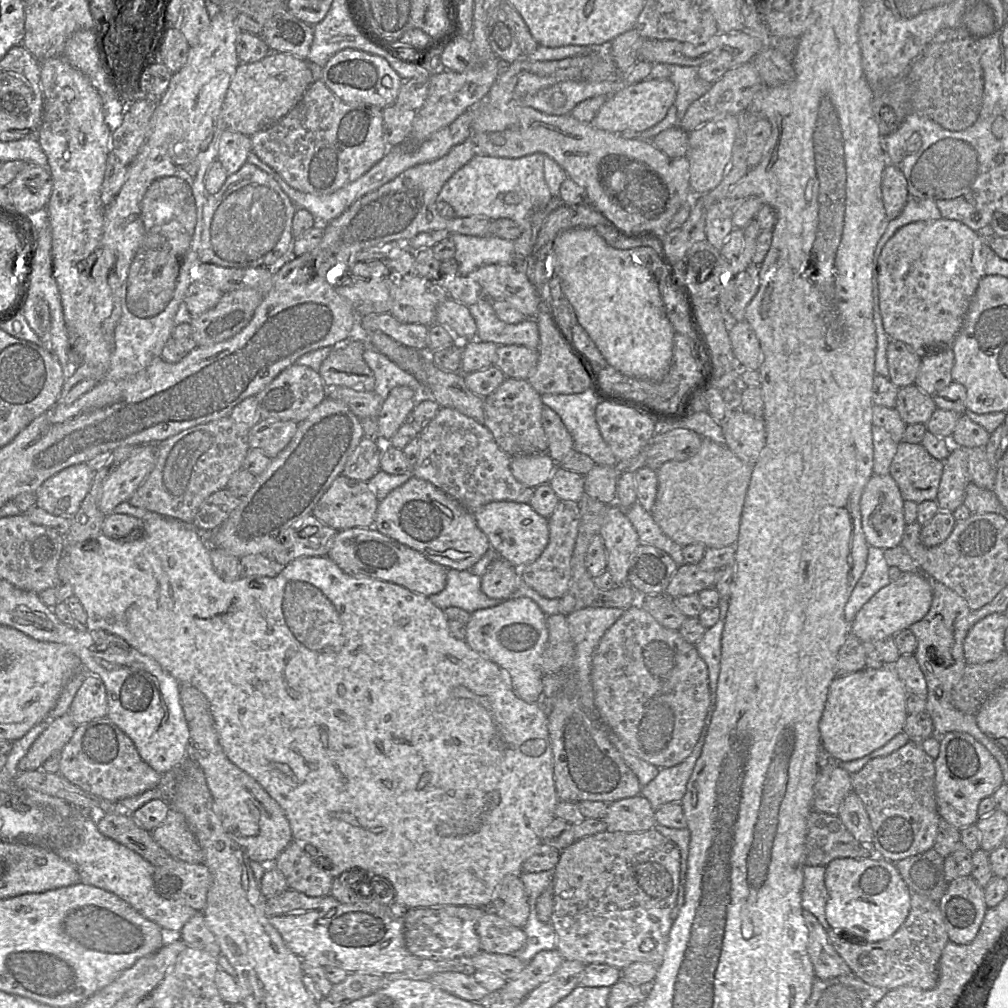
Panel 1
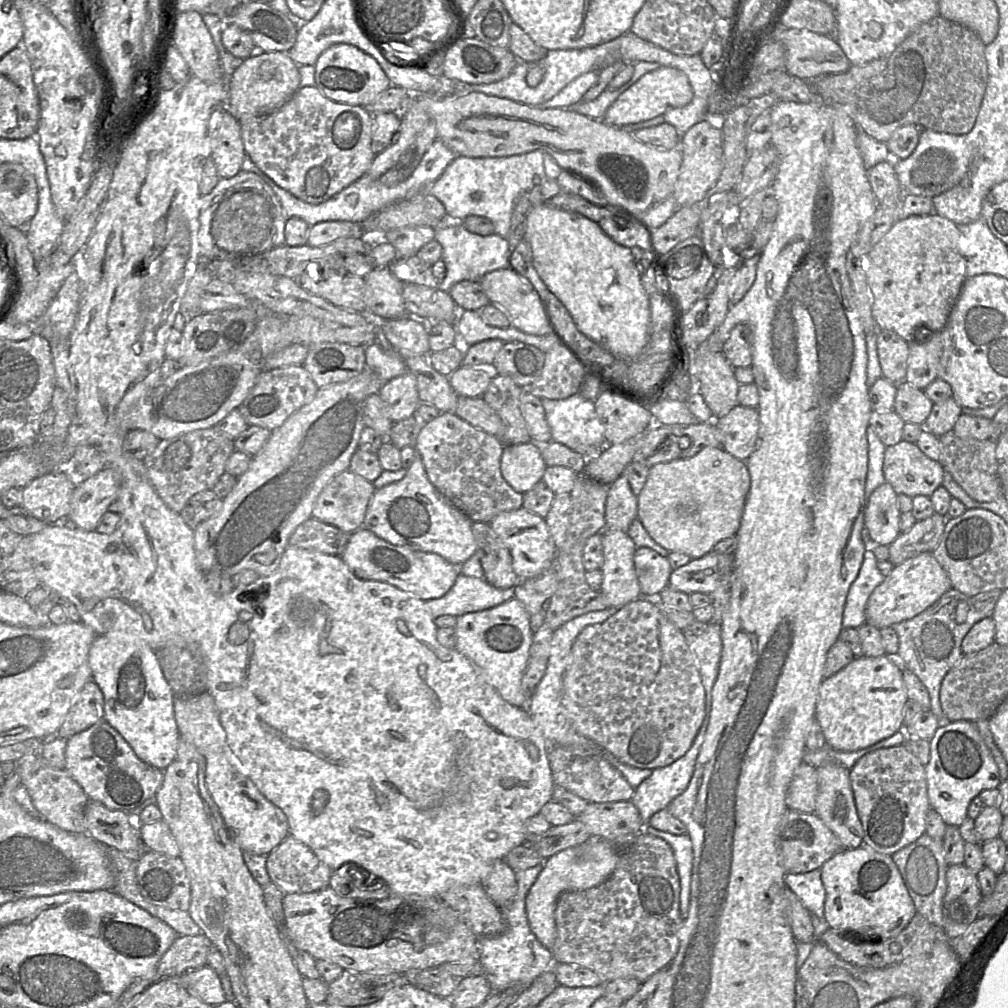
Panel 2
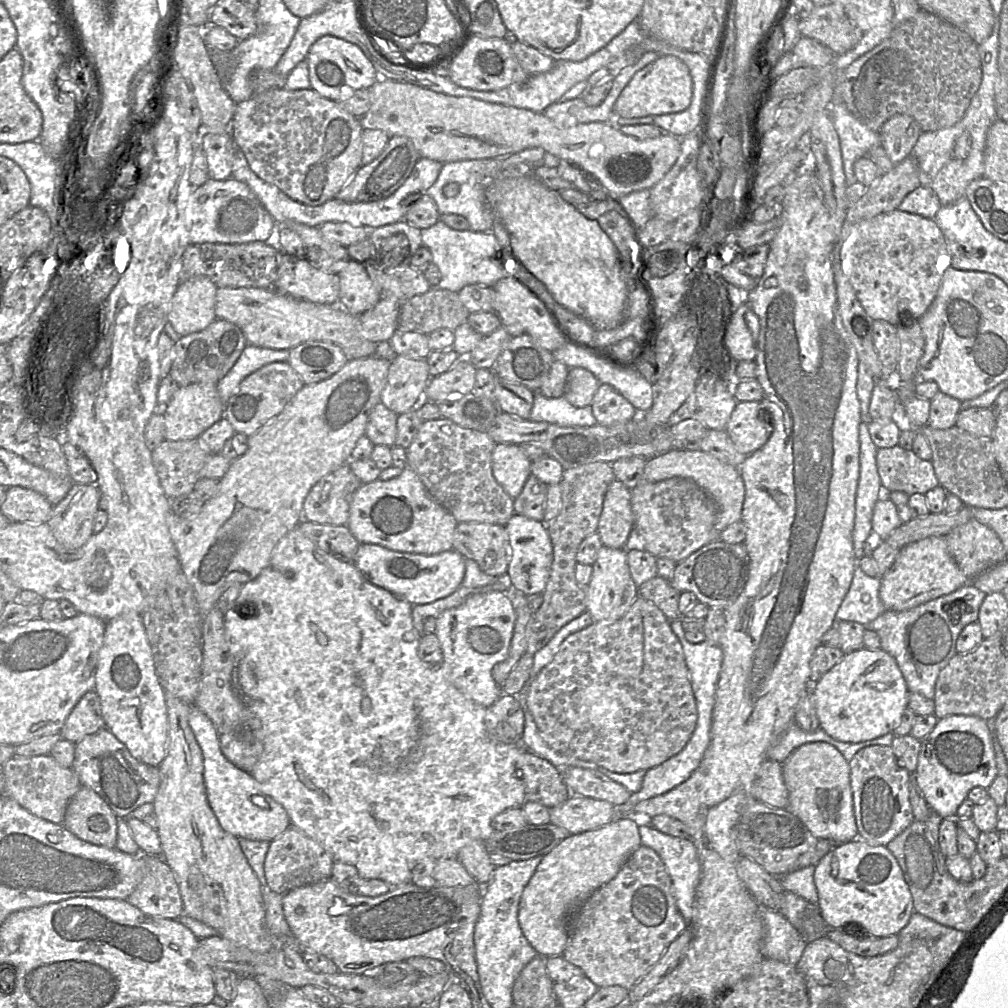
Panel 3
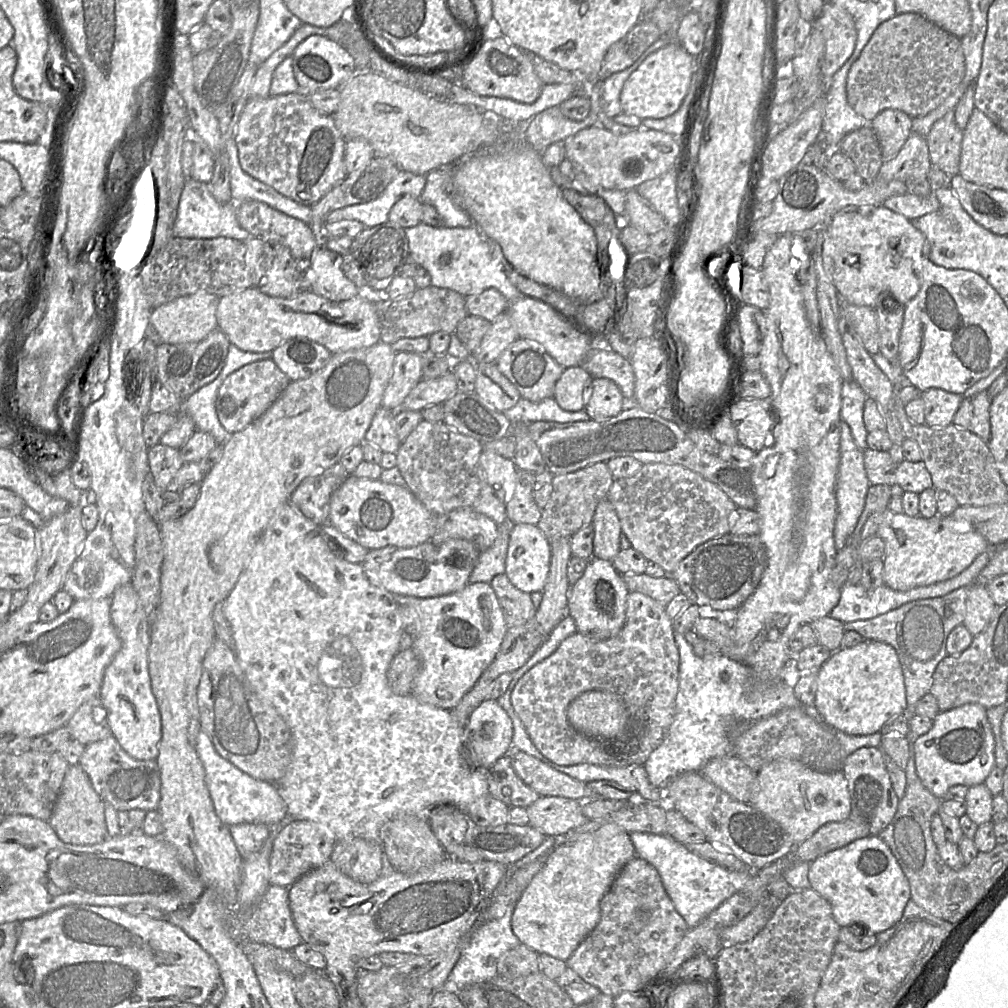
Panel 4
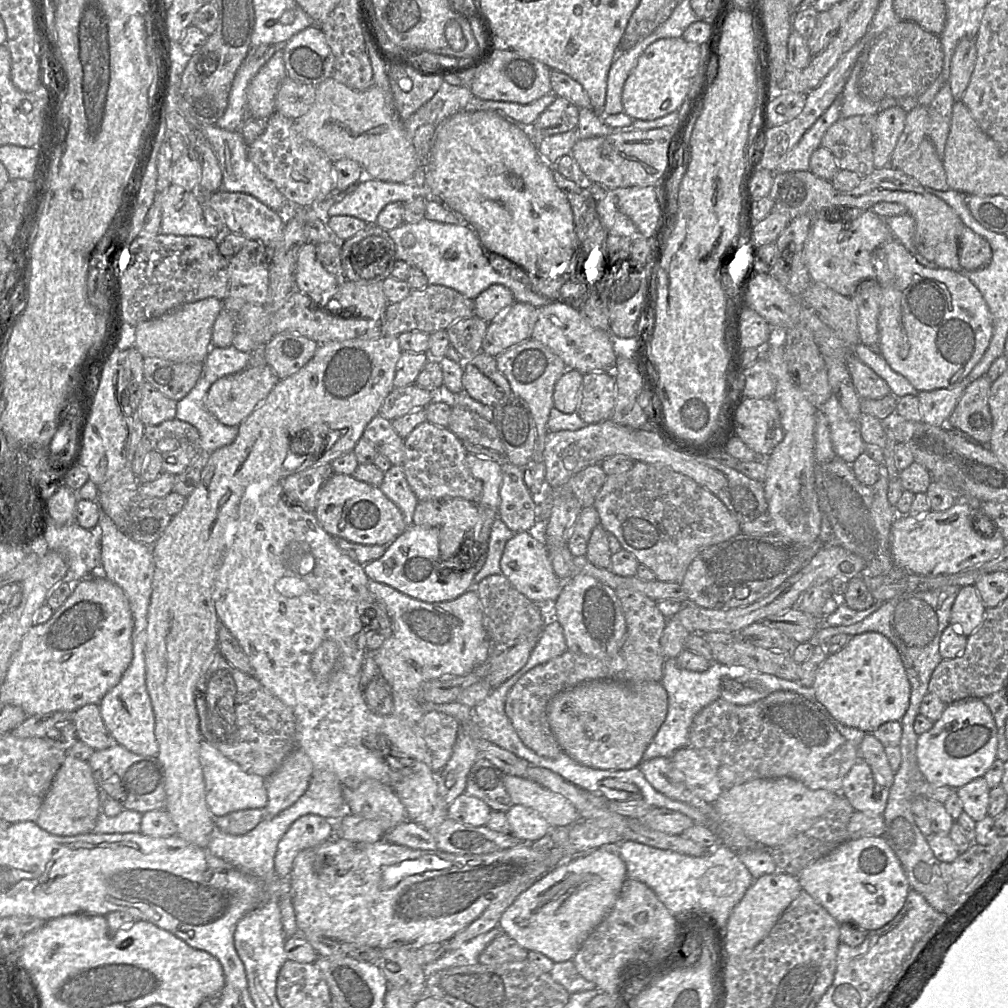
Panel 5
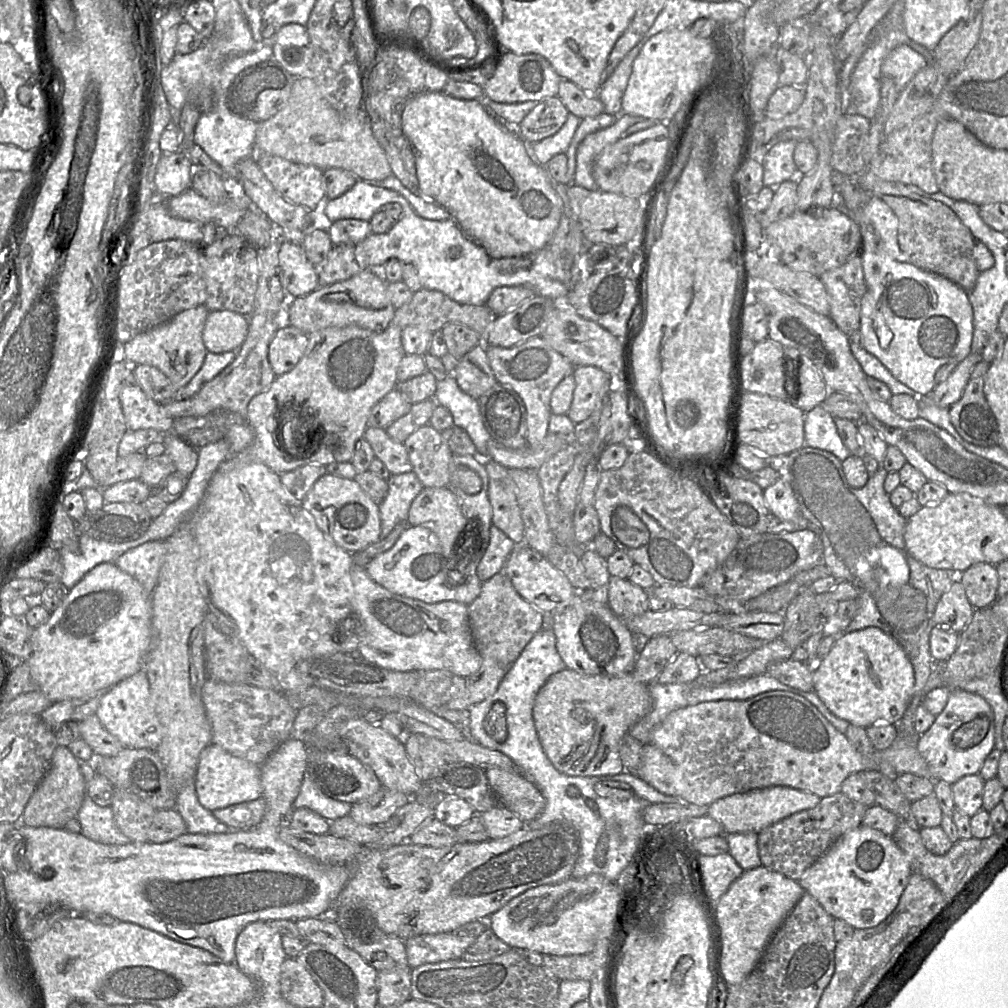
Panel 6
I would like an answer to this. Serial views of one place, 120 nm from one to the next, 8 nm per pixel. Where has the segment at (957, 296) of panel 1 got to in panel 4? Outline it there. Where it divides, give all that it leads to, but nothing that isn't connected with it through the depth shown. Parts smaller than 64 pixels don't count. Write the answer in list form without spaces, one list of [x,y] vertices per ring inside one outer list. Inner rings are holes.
[[[847,206],[834,215],[824,230],[824,257],[830,259],[830,276],[843,301],[875,309],[883,294],[895,298],[904,306],[920,290],[920,262],[927,243],[924,234],[915,228],[911,220],[892,210],[880,206]],[[853,210],[867,211],[867,215],[850,215]]]

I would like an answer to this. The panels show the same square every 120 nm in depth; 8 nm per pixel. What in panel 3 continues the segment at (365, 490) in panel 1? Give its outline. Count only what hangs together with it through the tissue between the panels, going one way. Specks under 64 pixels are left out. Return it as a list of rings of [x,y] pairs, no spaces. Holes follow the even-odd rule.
[[[348,464],[321,478],[303,503],[303,520],[333,526],[347,525],[350,500],[361,486]]]

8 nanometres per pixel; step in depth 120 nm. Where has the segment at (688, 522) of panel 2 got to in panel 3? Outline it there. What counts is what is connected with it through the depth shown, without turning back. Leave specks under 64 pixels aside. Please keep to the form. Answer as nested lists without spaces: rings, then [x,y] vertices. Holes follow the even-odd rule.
[[[671,450],[646,461],[642,481],[655,483],[674,477],[691,479],[710,496],[717,507],[715,529],[719,533],[742,519],[745,485],[739,467],[724,463],[700,450]]]

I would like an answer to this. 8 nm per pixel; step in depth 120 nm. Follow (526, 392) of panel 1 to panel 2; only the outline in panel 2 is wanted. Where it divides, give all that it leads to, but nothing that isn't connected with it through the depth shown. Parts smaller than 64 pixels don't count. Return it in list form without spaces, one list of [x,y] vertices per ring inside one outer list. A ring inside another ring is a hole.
[[[494,375],[486,392],[482,396],[486,403],[499,415],[505,426],[504,435],[499,439],[503,445],[531,442],[531,436],[520,410],[520,395],[523,389],[528,388],[521,388],[508,376]]]

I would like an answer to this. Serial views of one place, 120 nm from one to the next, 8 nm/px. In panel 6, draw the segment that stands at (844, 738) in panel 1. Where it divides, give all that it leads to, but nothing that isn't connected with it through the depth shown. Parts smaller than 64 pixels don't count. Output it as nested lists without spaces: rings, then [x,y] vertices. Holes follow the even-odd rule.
[[[868,627],[859,631],[849,633],[839,640],[837,640],[830,652],[822,659],[819,660],[813,669],[813,691],[817,694],[820,701],[827,707],[827,709],[836,717],[845,720],[849,725],[867,729],[870,726],[878,724],[892,724],[897,725],[903,716],[906,708],[908,707],[912,697],[914,688],[914,672],[913,667],[899,643],[890,635],[884,633],[879,628]]]

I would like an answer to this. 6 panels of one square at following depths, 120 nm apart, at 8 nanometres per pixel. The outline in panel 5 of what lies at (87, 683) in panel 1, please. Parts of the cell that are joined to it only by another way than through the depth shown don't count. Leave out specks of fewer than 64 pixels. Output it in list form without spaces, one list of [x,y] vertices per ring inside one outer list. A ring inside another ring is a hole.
[[[98,704],[86,705],[75,711],[72,722],[76,726],[78,740],[94,751],[117,745],[103,722]]]

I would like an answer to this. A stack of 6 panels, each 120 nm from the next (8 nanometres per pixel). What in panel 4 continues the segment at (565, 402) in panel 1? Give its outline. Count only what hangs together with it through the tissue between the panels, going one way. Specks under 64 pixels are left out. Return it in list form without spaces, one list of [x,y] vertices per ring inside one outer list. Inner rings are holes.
[[[554,397],[545,398],[540,402],[521,398],[513,408],[502,413],[511,423],[533,423],[537,421],[570,423],[590,420],[584,410],[577,412],[563,410]]]

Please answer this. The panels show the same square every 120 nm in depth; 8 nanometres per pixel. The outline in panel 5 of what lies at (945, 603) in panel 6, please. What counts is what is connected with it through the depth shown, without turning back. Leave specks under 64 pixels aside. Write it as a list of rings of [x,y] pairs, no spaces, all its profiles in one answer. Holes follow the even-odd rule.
[[[974,585],[960,588],[950,613],[950,625],[958,626],[968,637],[982,623],[986,608]]]

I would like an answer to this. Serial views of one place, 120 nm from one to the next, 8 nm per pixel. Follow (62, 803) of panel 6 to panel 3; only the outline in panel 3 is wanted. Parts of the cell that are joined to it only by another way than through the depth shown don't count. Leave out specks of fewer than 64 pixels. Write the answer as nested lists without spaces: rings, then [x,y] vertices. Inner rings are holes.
[[[80,787],[67,805],[63,822],[81,840],[117,849],[119,817],[92,789]]]

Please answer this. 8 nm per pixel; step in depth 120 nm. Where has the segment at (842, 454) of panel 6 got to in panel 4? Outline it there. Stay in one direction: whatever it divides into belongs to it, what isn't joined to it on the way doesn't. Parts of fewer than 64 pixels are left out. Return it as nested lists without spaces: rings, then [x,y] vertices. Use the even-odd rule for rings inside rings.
[[[853,378],[844,381],[841,396],[841,420],[848,424],[857,447],[864,451],[867,448],[868,431],[864,424],[863,412],[868,396]]]

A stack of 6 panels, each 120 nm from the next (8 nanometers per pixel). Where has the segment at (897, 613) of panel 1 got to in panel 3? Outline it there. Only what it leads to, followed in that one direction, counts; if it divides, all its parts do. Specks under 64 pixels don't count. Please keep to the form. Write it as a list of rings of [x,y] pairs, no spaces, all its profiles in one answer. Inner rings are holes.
[[[931,536],[900,549],[892,567],[881,578],[879,596],[887,610],[905,611],[950,594],[967,583],[968,578],[952,558],[945,538]]]

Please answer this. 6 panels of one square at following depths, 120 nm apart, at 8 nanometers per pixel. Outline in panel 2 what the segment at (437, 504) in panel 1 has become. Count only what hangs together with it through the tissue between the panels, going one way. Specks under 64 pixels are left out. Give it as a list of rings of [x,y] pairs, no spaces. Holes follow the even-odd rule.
[[[415,449],[413,462],[404,478],[375,490],[361,528],[370,530],[393,545],[435,553],[446,561],[461,566],[477,550],[472,522],[432,485],[421,456]]]

